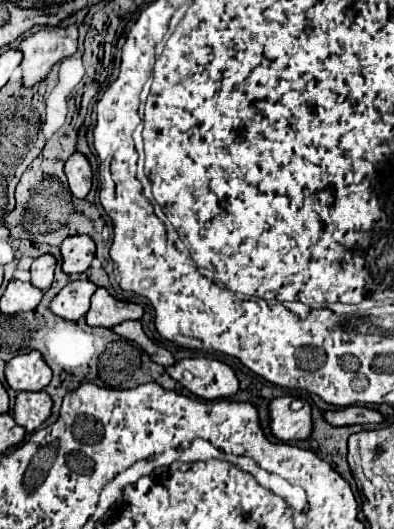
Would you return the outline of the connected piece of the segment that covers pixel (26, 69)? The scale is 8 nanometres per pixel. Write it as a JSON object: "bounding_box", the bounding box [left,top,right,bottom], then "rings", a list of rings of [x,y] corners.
{"bounding_box":[21,25,77,87],"rings":[[[77,25],[69,27],[45,27],[21,41],[23,51],[23,81],[25,87],[33,87],[43,81],[49,69],[77,51]]]}

